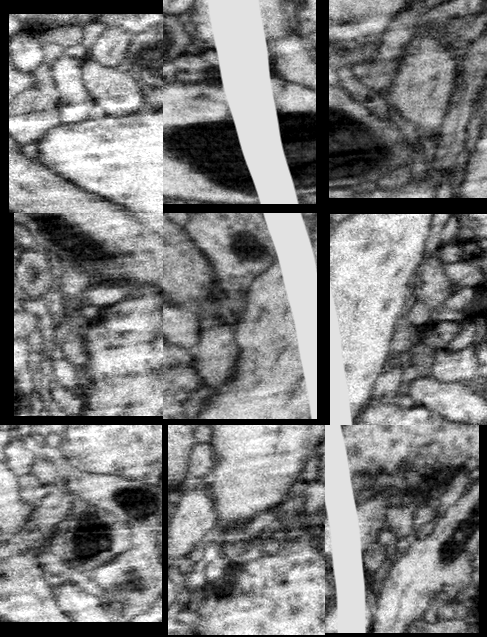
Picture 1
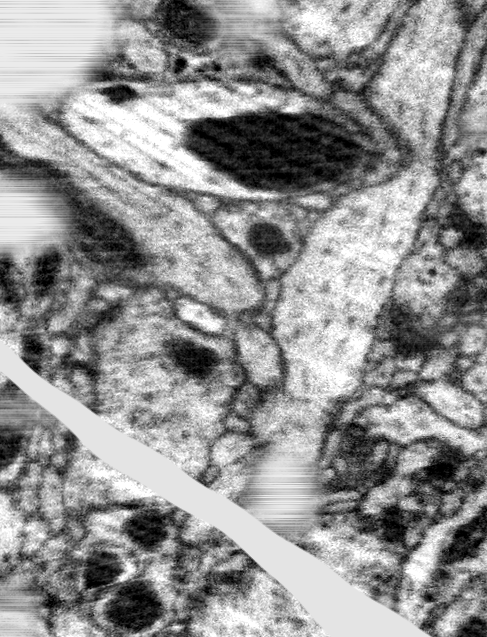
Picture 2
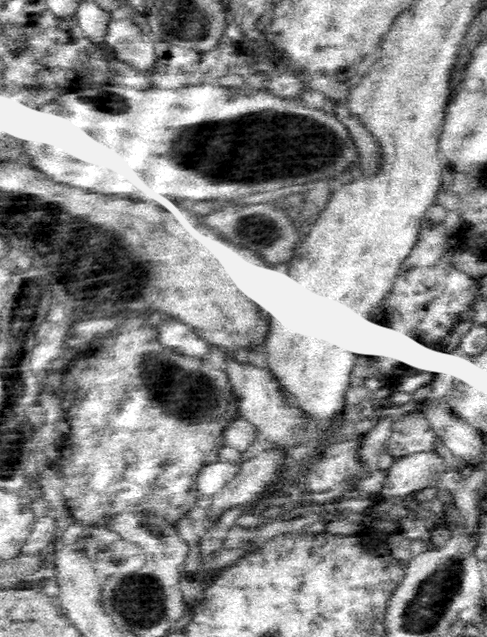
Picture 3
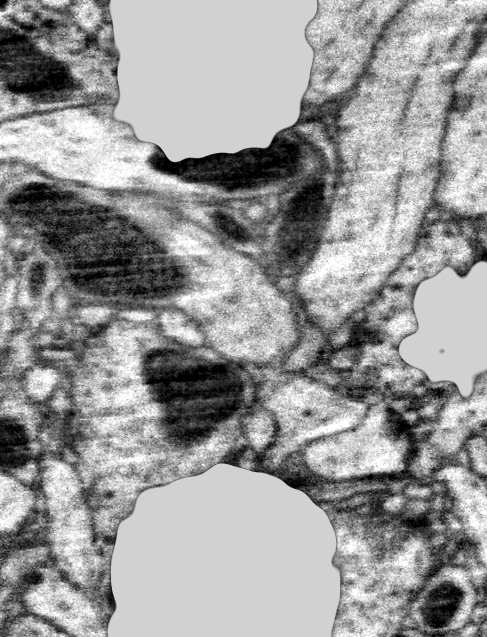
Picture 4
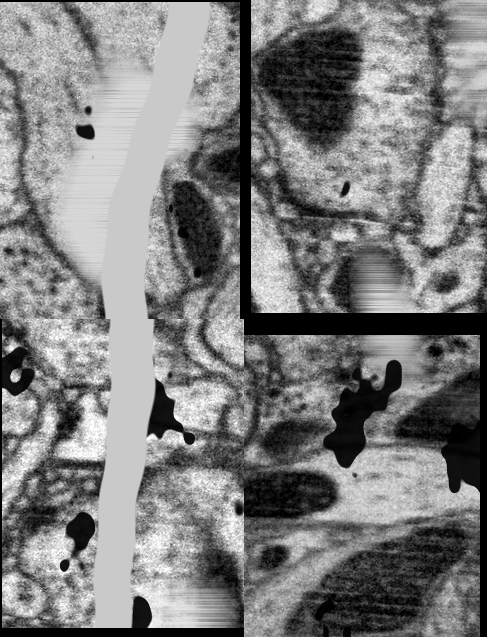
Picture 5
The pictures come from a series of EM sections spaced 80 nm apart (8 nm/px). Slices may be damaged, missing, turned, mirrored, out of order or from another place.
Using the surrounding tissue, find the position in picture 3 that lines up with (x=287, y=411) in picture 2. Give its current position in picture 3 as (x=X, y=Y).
(x=271, y=438)

